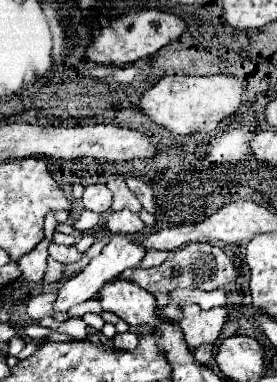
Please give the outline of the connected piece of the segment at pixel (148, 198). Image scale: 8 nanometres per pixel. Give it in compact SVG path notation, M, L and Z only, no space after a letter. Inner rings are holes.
M127 178L127 186L129 186L131 192L139 198L143 210L147 210L149 214L155 214L155 198L153 198L151 186L147 186L145 182L141 182L141 180L137 180L137 178Z

